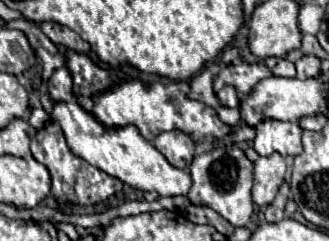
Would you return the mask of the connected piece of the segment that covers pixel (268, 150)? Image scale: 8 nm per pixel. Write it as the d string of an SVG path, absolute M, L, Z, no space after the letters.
M263 120L255 130L257 136L253 148L259 156L269 156L273 152L279 152L281 156L299 156L303 152L301 128L297 122Z

